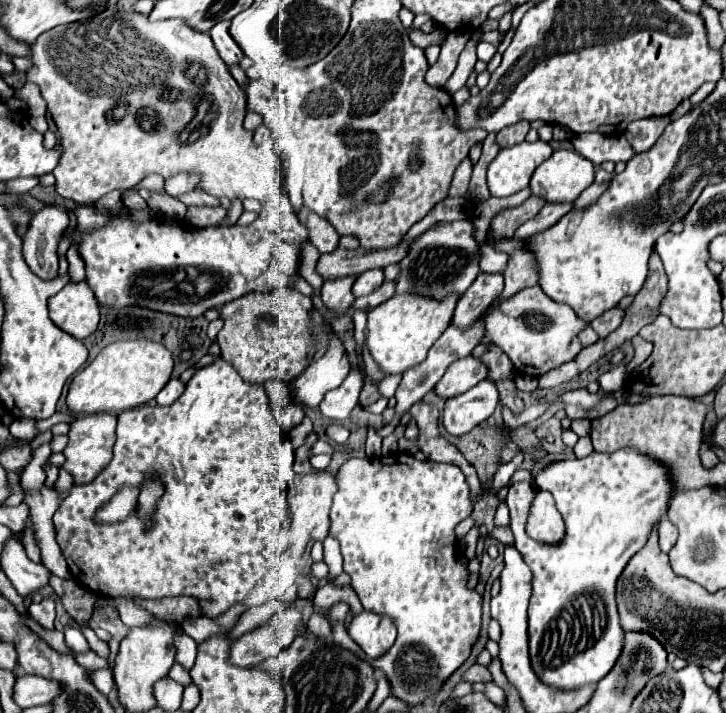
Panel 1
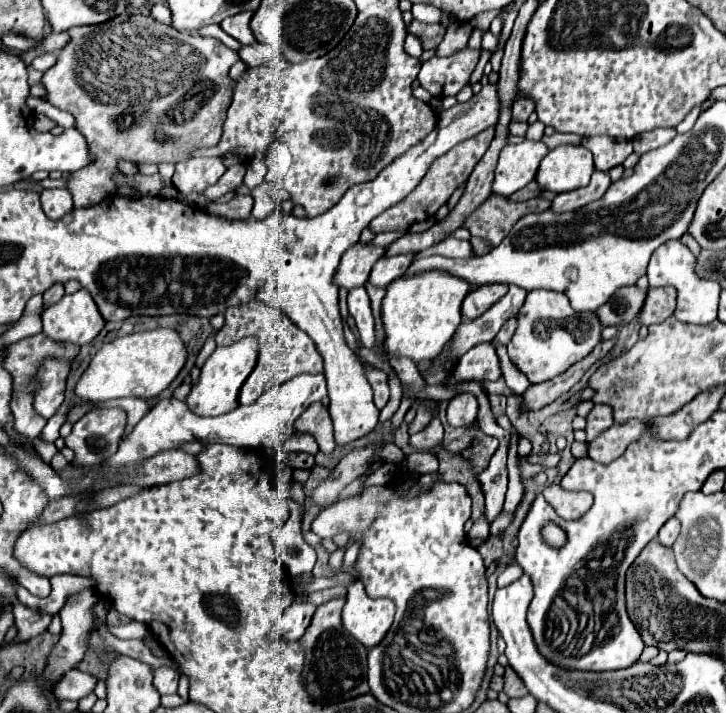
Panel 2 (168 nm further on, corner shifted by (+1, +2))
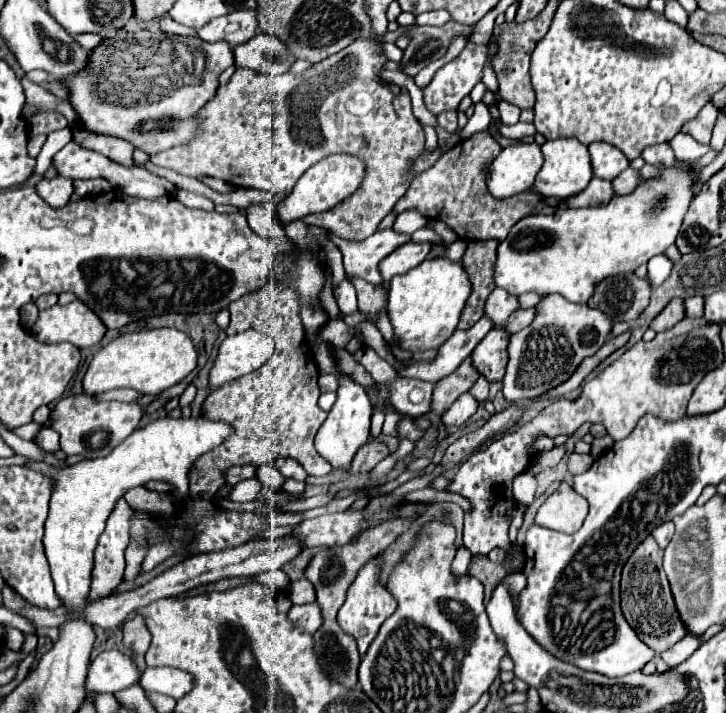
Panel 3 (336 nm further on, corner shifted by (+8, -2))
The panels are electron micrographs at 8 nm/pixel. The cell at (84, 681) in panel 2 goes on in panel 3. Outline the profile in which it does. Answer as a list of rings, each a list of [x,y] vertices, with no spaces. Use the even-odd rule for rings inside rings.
[[[117,650],[101,652],[91,660],[85,676],[85,692],[119,692],[139,682],[141,672],[133,660]]]

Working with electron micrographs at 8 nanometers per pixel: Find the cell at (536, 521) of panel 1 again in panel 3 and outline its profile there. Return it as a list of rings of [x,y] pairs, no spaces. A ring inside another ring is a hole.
[[[561,484],[537,510],[535,524],[551,530],[573,534],[587,516],[587,502],[569,484]]]

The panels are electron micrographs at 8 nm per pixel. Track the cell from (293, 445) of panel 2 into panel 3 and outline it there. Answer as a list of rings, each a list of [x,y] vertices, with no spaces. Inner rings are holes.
[[[277,458],[275,460],[275,468],[285,476],[285,478],[295,478],[295,480],[305,480],[305,468],[301,464],[297,464],[293,458]]]

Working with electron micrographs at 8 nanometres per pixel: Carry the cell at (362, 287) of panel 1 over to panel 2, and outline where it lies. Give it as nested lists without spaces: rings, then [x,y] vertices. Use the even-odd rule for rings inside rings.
[[[416,252],[380,258],[380,260],[374,264],[374,268],[372,268],[370,282],[372,282],[374,286],[382,286],[382,288],[388,286],[392,280],[400,278],[400,276],[410,268],[410,264],[414,262],[414,254],[416,254]]]

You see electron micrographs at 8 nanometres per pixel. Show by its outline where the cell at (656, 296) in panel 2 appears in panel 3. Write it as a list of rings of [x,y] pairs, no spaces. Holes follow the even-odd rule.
[[[673,298],[651,322],[651,330],[655,332],[663,332],[671,326],[675,326],[679,320],[685,318],[685,310],[683,310],[683,300],[681,298]]]

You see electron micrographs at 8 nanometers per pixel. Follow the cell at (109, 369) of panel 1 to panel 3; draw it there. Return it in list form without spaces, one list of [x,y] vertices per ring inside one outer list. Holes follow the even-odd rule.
[[[177,328],[139,330],[115,338],[103,346],[91,360],[83,378],[85,394],[101,394],[113,388],[133,388],[141,394],[161,394],[163,390],[181,382],[197,364],[197,352],[191,338]]]

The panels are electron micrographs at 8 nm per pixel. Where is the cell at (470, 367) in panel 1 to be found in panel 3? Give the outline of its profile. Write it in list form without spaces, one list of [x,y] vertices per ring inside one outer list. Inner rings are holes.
[[[493,328],[471,352],[473,368],[477,368],[487,382],[497,382],[503,378],[507,366],[507,342],[509,334],[503,328]]]

